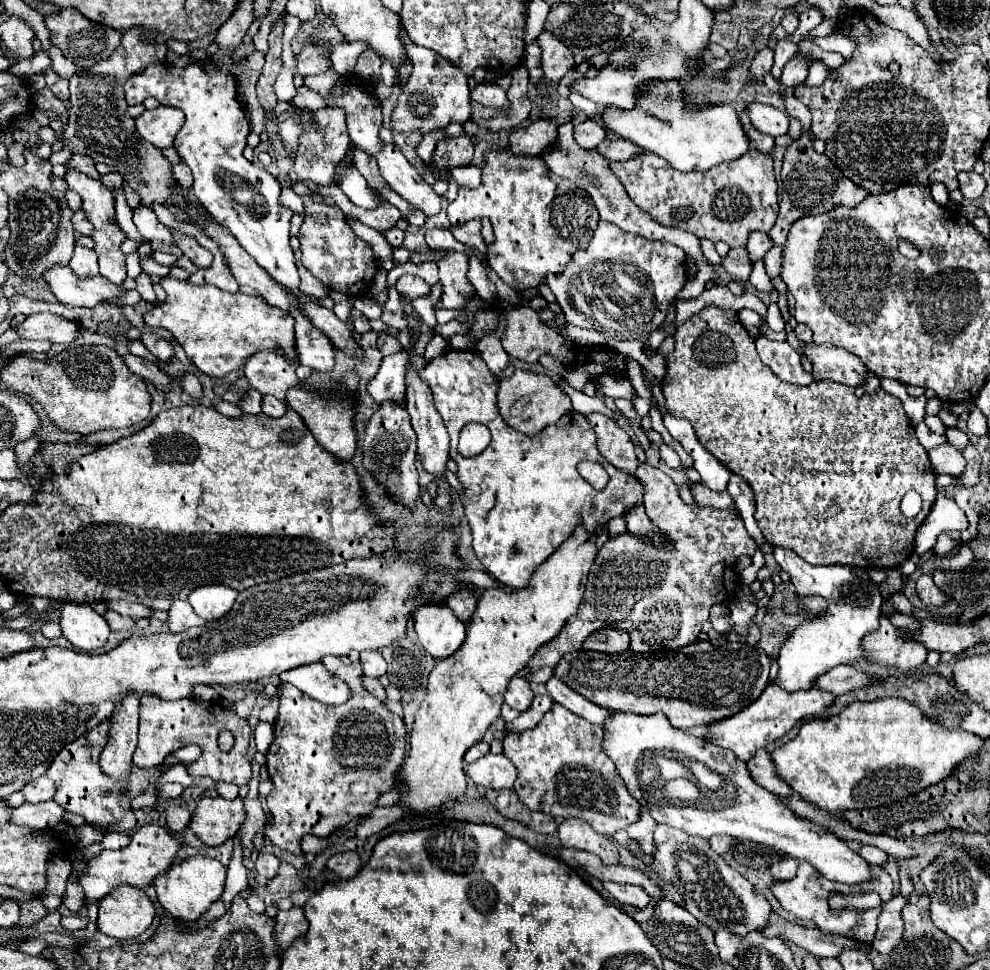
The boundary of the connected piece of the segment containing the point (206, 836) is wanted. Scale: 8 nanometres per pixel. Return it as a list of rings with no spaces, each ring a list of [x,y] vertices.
[[[222,796],[202,798],[196,804],[188,828],[206,846],[220,846],[240,830],[244,818],[246,814],[242,798],[236,800],[224,800]]]

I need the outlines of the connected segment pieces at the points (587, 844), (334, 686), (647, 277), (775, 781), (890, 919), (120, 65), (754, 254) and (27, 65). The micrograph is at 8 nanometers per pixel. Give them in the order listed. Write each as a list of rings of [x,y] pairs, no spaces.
[[[566,818],[558,826],[558,836],[560,836],[562,846],[592,852],[592,854],[600,856],[604,864],[618,864],[620,862],[620,854],[618,854],[616,844],[608,836],[602,836],[596,830],[592,830],[588,822],[582,822],[578,818]]]
[[[322,662],[298,666],[294,670],[286,670],[280,674],[280,682],[288,682],[296,686],[300,692],[312,696],[322,704],[342,704],[350,698],[348,686],[332,676]]]
[[[600,222],[588,248],[574,252],[566,270],[558,276],[546,278],[546,284],[556,294],[566,322],[598,330],[608,340],[638,340],[654,332],[664,322],[668,308],[686,280],[686,254],[682,248],[664,242],[648,242],[646,238],[626,234],[622,230],[618,232],[618,226],[610,226],[610,222]]]
[[[766,750],[762,754],[758,754],[758,758],[754,758],[754,762],[748,762],[748,770],[760,786],[774,792],[776,796],[780,796],[780,798],[792,796],[792,788],[786,782],[782,782],[780,774],[776,772],[776,764],[772,762],[772,756]]]
[[[894,896],[888,904],[882,906],[882,914],[878,918],[878,930],[872,940],[872,948],[876,952],[890,954],[890,950],[898,946],[902,938],[902,930],[904,930],[904,922],[900,918],[904,904],[906,904],[904,896]]]
[[[128,28],[122,34],[122,44],[114,50],[108,60],[96,62],[92,68],[78,68],[70,78],[70,120],[64,130],[64,146],[72,152],[84,152],[94,158],[94,162],[106,162],[124,176],[124,180],[140,192],[140,202],[152,208],[154,202],[172,204],[170,184],[174,182],[172,166],[162,156],[162,152],[146,142],[142,142],[134,128],[134,118],[126,114],[126,100],[122,96],[122,82],[130,74],[138,74],[150,64],[162,64],[166,58],[166,44],[144,40],[144,28]]]
[[[754,232],[750,234],[748,238],[748,244],[746,244],[746,250],[750,254],[750,260],[756,262],[756,260],[762,260],[764,254],[772,248],[772,238],[766,234],[766,232]]]
[[[38,52],[38,54],[34,56],[34,60],[40,58],[40,62],[38,60],[36,62],[12,62],[12,66],[8,68],[8,72],[14,74],[14,76],[18,76],[18,78],[26,78],[26,76],[34,76],[34,74],[42,72],[48,66],[50,58],[46,56],[46,52]]]

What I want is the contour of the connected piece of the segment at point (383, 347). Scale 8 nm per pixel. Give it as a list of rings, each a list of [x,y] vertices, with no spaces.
[[[382,332],[382,334],[378,336],[378,348],[380,348],[382,354],[392,354],[392,352],[398,352],[402,346],[400,346],[400,342],[396,340],[396,336]]]

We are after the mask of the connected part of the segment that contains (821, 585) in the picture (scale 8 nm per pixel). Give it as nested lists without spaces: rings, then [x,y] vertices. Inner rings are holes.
[[[774,546],[774,558],[780,564],[780,568],[790,575],[790,581],[796,588],[800,597],[819,595],[830,600],[830,608],[824,618],[810,620],[800,624],[788,640],[784,640],[780,654],[776,658],[780,672],[774,680],[780,688],[794,692],[794,690],[808,690],[812,688],[812,680],[816,674],[824,674],[826,670],[838,666],[838,664],[850,664],[856,660],[862,660],[860,640],[866,632],[878,628],[880,618],[880,606],[882,596],[876,584],[872,588],[858,580],[848,566],[834,564],[834,566],[810,566],[802,558],[798,558],[792,550]],[[858,590],[866,594],[866,598],[858,598]]]

